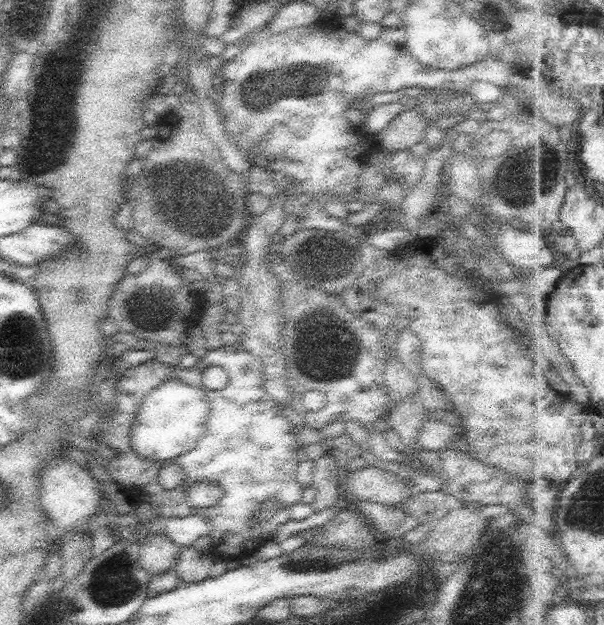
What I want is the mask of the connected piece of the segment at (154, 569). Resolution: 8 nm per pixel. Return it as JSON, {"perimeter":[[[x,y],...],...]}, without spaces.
{"perimeter":[[[152,534],[140,544],[140,565],[151,577],[167,573],[178,563],[180,551],[166,534]]]}

